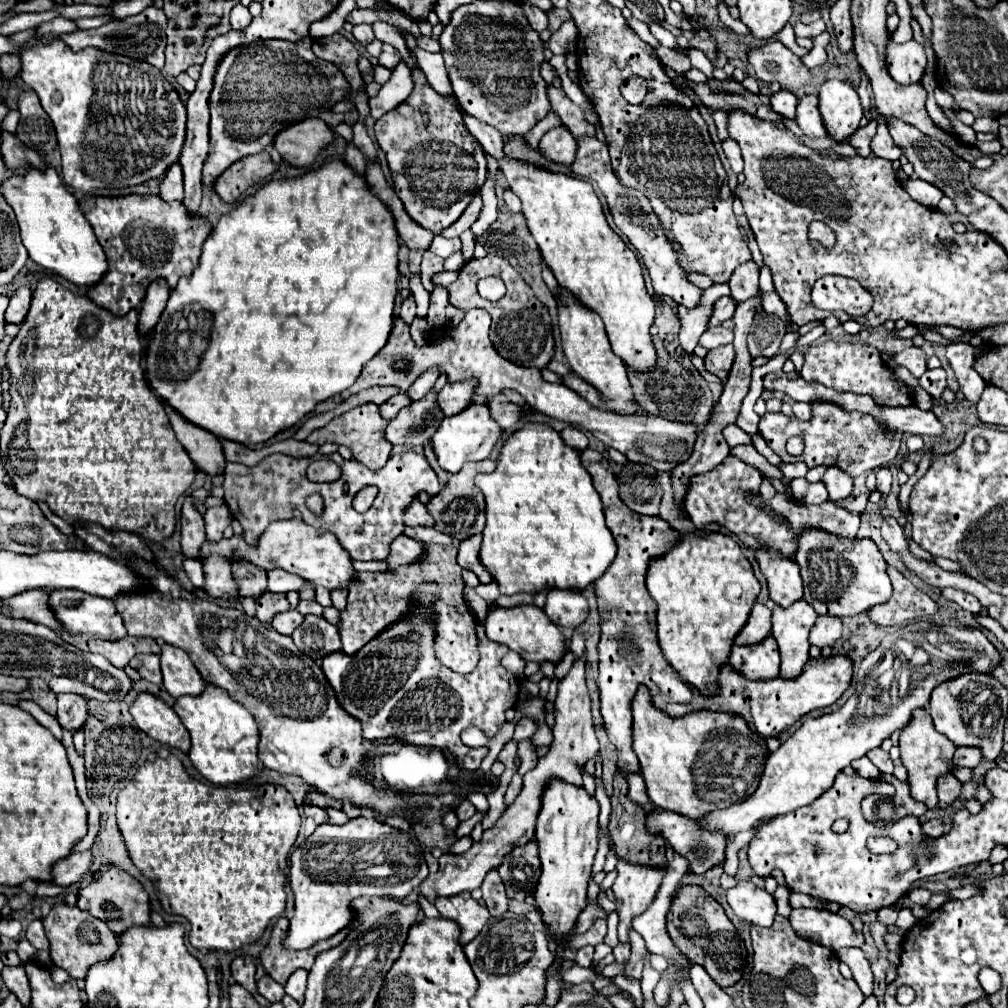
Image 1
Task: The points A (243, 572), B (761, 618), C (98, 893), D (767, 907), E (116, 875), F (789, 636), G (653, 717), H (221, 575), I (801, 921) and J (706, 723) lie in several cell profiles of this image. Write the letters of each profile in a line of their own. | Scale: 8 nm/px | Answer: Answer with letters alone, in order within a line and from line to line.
A
B
C E
D
F
G J
H
I

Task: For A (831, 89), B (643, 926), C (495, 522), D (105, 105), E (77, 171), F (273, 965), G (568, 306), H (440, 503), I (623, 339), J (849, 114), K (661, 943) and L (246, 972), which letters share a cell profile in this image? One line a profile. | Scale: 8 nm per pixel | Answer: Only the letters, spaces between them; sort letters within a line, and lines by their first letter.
A J
B K
C
D E
F
G
H
I
L

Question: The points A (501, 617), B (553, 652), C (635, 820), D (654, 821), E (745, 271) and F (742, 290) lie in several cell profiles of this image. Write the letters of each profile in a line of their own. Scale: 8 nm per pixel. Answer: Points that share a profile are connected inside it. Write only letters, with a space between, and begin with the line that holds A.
A B
C
D
E F

